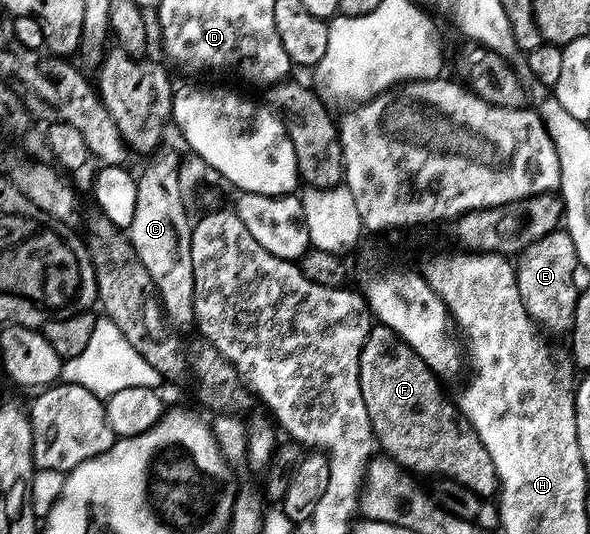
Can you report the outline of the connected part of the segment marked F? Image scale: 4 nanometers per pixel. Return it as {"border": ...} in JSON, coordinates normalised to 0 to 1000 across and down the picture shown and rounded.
{"border":[[[636,607],[622,624],[608,669],[608,717],[612,742],[619,749],[619,772],[625,772],[629,805],[636,811],[641,841],[654,856],[675,865],[692,884],[705,890],[737,888],[739,897],[771,901],[775,908],[785,908],[814,929],[841,923],[842,897],[836,861],[829,861],[822,831],[815,831],[805,803],[778,773],[773,755],[766,747],[763,753],[751,745],[746,710],[720,682],[720,674],[714,674],[710,661],[681,633],[675,633],[659,612]]]}

